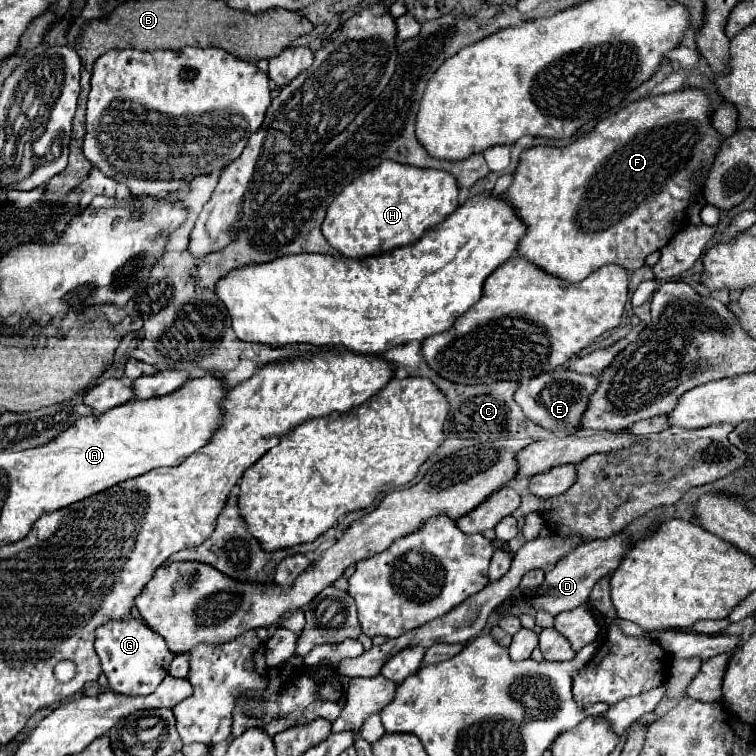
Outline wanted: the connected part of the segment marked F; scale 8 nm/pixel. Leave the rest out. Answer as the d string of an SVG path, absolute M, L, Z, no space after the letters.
M681 89L681 91L675 91L675 93L669 93L669 95L657 95L657 97L645 97L645 99L639 99L635 103L629 103L627 107L619 109L615 115L609 115L605 119L601 119L591 133L579 137L577 141L565 145L565 147L549 147L549 145L539 145L539 147L531 147L531 149L525 149L521 153L521 159L519 159L519 165L513 173L513 183L509 185L509 189L503 193L503 199L515 209L517 217L521 217L521 221L525 223L527 231L523 235L523 239L519 241L517 245L517 253L519 257L531 261L533 265L537 265L539 269L545 269L547 273L551 273L553 277L559 277L559 279L565 279L569 283L579 283L583 281L585 277L589 277L593 271L597 271L599 267L603 265L609 265L609 263L615 263L615 265L621 265L623 269L627 271L635 271L635 269L641 269L645 265L645 259L649 253L653 251L659 251L661 247L665 247L665 243L681 229L687 225L687 205L691 201L691 191L693 191L693 177L695 173L699 173L699 185L705 183L705 177L707 177L707 171L711 169L713 165L713 157L715 153L719 151L723 139L721 135L713 129L711 125L711 119L709 119L709 99L703 91L699 89Z

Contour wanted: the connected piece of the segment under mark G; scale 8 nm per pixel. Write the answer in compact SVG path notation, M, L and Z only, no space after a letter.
M125 619L125 621L111 621L97 629L95 649L103 665L103 673L109 679L109 687L121 695L149 695L157 689L157 685L167 677L169 663L173 659L171 651L165 645L165 639L151 631L139 619Z

